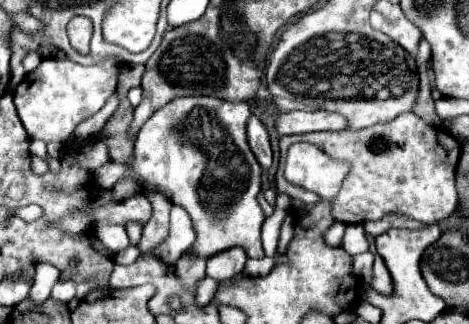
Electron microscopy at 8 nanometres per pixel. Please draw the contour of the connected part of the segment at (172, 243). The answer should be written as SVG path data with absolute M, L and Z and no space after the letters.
M174 205L172 207L170 233L168 233L168 237L166 237L164 243L160 243L160 245L154 247L154 255L160 261L166 261L166 263L174 265L192 247L194 241L196 241L196 231L192 227L190 215L182 207Z

